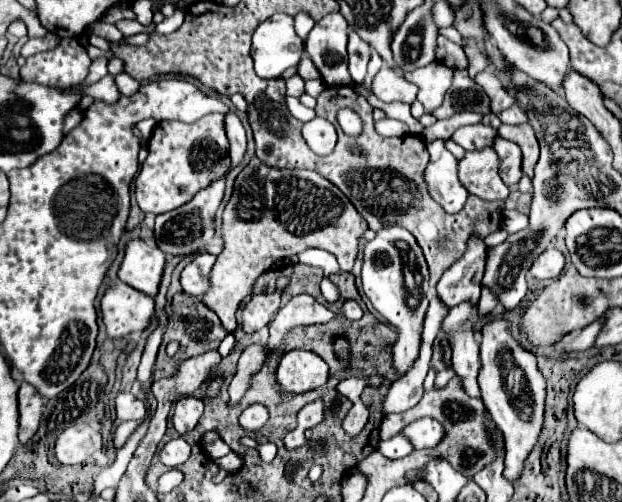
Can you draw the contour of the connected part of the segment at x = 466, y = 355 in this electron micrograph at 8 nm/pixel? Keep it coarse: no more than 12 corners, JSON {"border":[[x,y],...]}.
{"border":[[478,308],[450,310],[442,334],[450,340],[452,370],[464,392],[478,392],[478,344],[472,320]]}

